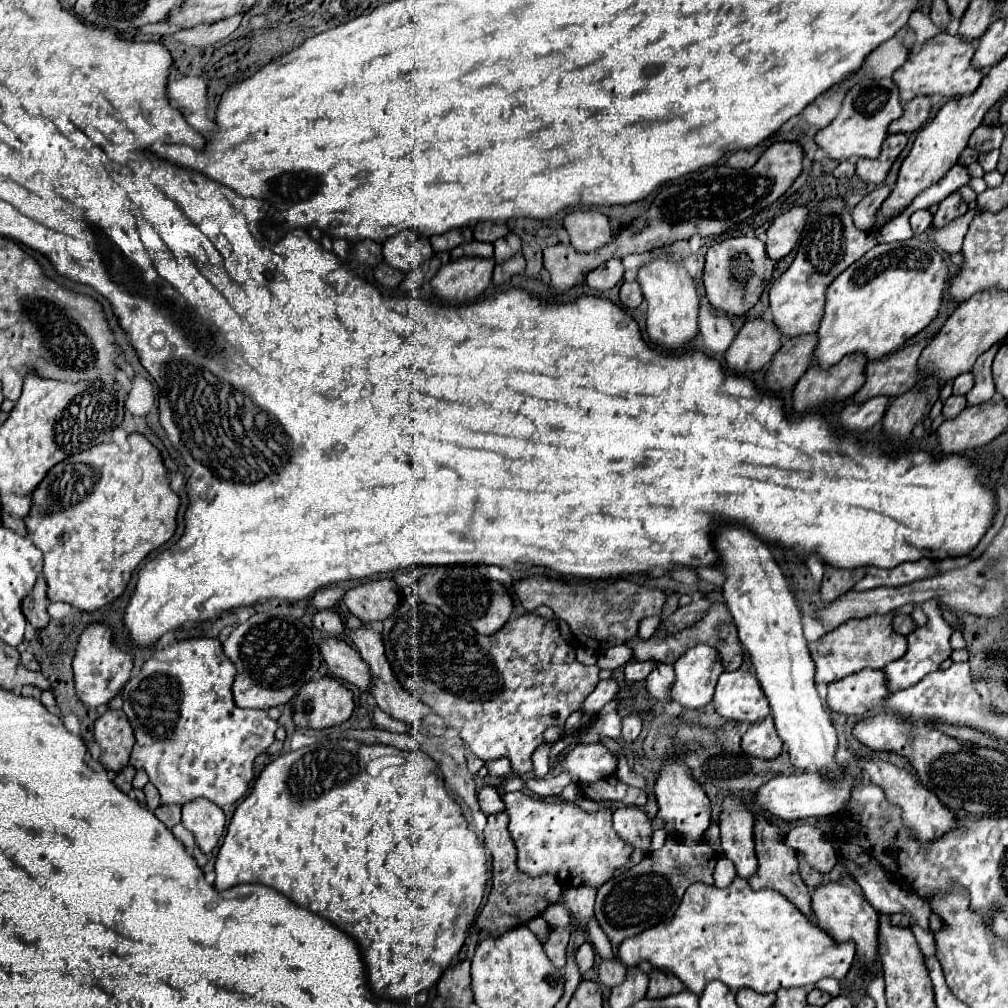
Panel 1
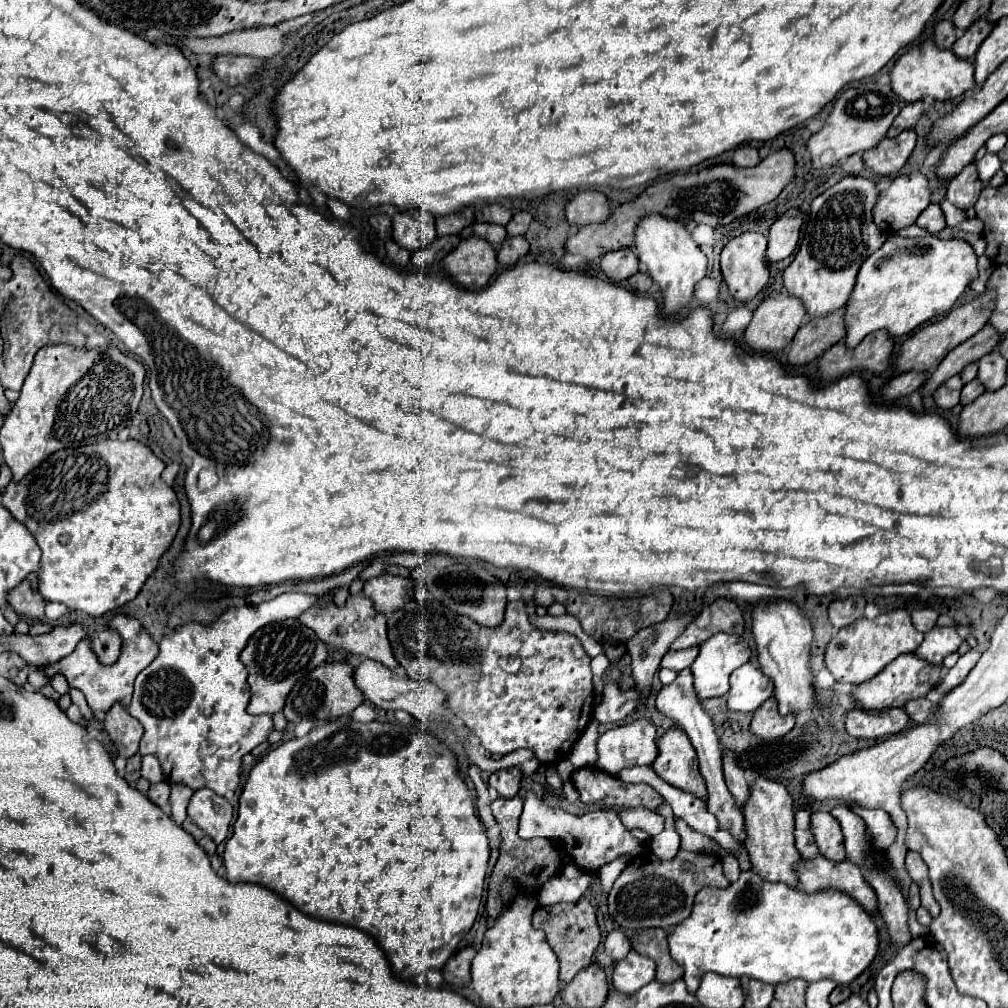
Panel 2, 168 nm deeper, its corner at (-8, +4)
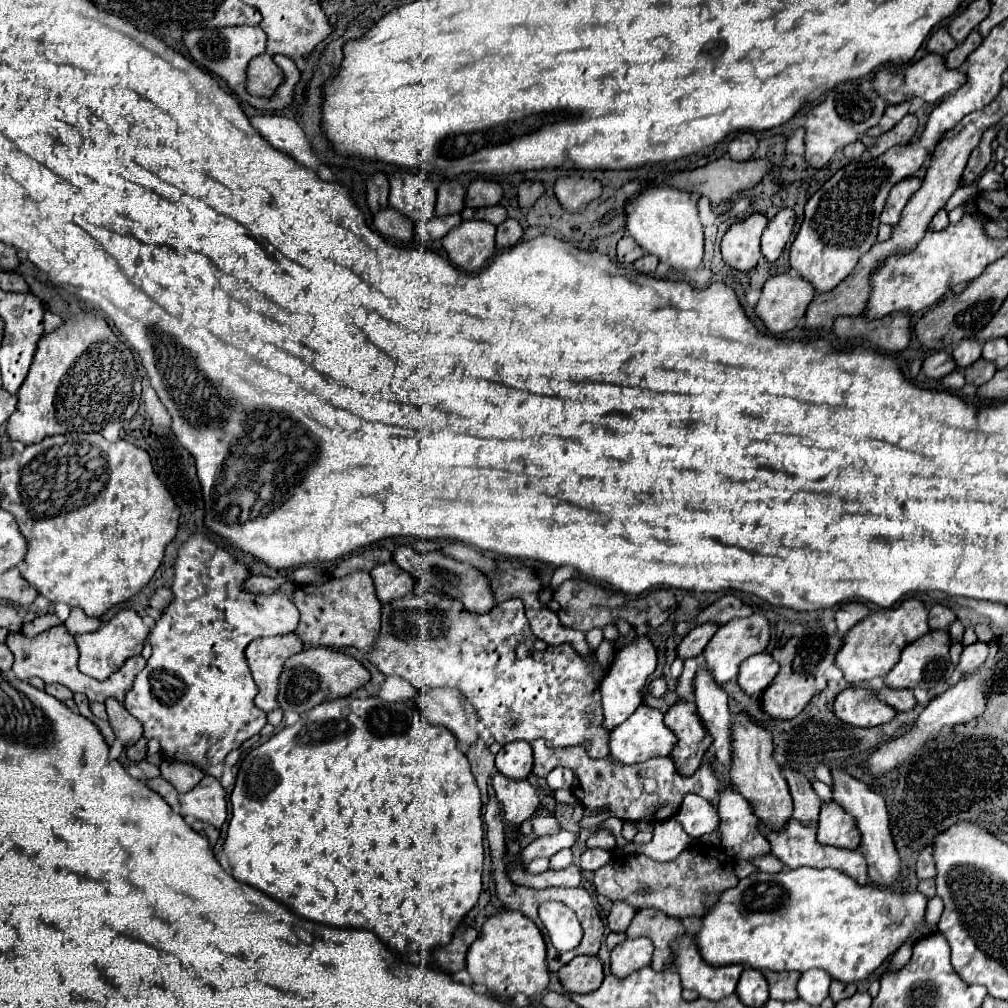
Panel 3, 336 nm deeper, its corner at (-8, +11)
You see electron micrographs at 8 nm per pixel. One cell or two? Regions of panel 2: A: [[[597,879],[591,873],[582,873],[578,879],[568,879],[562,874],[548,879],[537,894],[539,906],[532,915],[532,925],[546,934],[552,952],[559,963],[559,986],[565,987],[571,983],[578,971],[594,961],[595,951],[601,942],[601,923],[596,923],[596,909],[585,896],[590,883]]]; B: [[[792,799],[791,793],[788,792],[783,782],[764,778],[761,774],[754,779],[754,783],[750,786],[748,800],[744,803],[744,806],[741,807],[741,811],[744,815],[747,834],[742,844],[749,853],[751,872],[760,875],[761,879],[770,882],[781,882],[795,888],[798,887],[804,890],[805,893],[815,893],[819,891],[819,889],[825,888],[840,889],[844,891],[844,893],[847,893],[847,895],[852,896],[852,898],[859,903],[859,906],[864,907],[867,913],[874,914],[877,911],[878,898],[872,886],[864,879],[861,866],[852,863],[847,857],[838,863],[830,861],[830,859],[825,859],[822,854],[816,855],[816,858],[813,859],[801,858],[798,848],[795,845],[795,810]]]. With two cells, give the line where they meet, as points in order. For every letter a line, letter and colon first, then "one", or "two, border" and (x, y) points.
A: two, border (585, 896), (580, 897), (574, 902), (563, 901), (539, 906)
B: two, border (801, 858), (794, 866), (798, 886)

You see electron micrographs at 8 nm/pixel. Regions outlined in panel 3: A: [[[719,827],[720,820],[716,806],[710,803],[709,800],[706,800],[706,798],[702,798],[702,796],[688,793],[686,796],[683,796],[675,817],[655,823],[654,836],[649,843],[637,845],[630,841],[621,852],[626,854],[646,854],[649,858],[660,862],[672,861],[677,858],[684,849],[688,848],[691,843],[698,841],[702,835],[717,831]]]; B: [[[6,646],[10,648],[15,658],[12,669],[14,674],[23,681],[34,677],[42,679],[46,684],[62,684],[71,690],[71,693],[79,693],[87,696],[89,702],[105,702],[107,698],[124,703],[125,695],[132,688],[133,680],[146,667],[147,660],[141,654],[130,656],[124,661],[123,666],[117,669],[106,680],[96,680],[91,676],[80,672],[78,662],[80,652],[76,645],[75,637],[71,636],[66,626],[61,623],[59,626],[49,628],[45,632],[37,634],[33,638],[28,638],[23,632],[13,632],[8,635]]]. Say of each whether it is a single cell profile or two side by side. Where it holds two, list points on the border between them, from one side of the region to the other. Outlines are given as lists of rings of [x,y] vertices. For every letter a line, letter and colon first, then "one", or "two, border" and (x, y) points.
A: two, border (674, 818), (683, 829), (694, 841)
B: one

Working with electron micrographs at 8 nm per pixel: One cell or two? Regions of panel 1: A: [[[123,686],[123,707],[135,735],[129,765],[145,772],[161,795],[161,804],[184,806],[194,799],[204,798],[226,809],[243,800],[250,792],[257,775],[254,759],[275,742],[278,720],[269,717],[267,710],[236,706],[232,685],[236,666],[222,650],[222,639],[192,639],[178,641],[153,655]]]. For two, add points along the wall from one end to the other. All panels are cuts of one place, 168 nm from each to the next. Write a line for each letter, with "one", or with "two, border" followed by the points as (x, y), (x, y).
A: one

